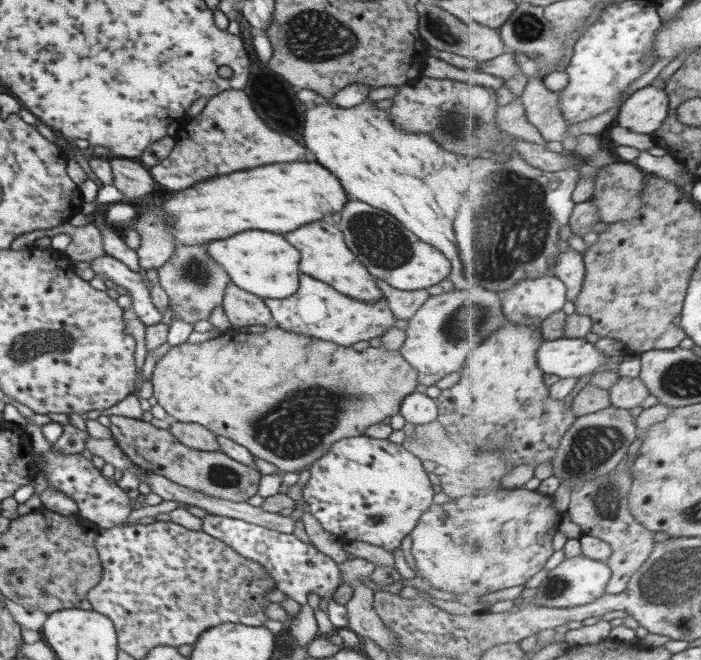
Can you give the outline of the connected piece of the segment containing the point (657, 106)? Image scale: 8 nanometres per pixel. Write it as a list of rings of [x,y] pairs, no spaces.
[[[653,83],[635,91],[621,105],[617,125],[639,134],[651,134],[664,125],[669,114],[669,96],[661,85]]]

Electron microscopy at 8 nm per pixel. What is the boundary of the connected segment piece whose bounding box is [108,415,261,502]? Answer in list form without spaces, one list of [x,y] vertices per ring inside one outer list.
[[[109,415],[109,432],[123,454],[141,470],[180,484],[185,488],[202,492],[207,496],[245,502],[255,496],[260,473],[249,466],[229,458],[219,451],[200,451],[183,446],[168,429],[159,429],[148,422],[124,416]]]

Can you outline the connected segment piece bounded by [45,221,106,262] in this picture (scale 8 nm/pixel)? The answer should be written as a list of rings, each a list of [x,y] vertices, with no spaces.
[[[64,221],[59,226],[45,229],[45,232],[47,232],[47,236],[55,236],[55,234],[68,234],[70,236],[71,241],[63,252],[69,261],[90,262],[90,260],[106,254],[103,250],[100,231],[91,223],[75,227],[68,221]]]

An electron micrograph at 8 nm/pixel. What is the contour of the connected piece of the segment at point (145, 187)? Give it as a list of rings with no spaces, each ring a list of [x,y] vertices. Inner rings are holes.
[[[108,157],[112,181],[110,182],[128,201],[151,192],[155,186],[150,172],[143,164],[123,157]]]

